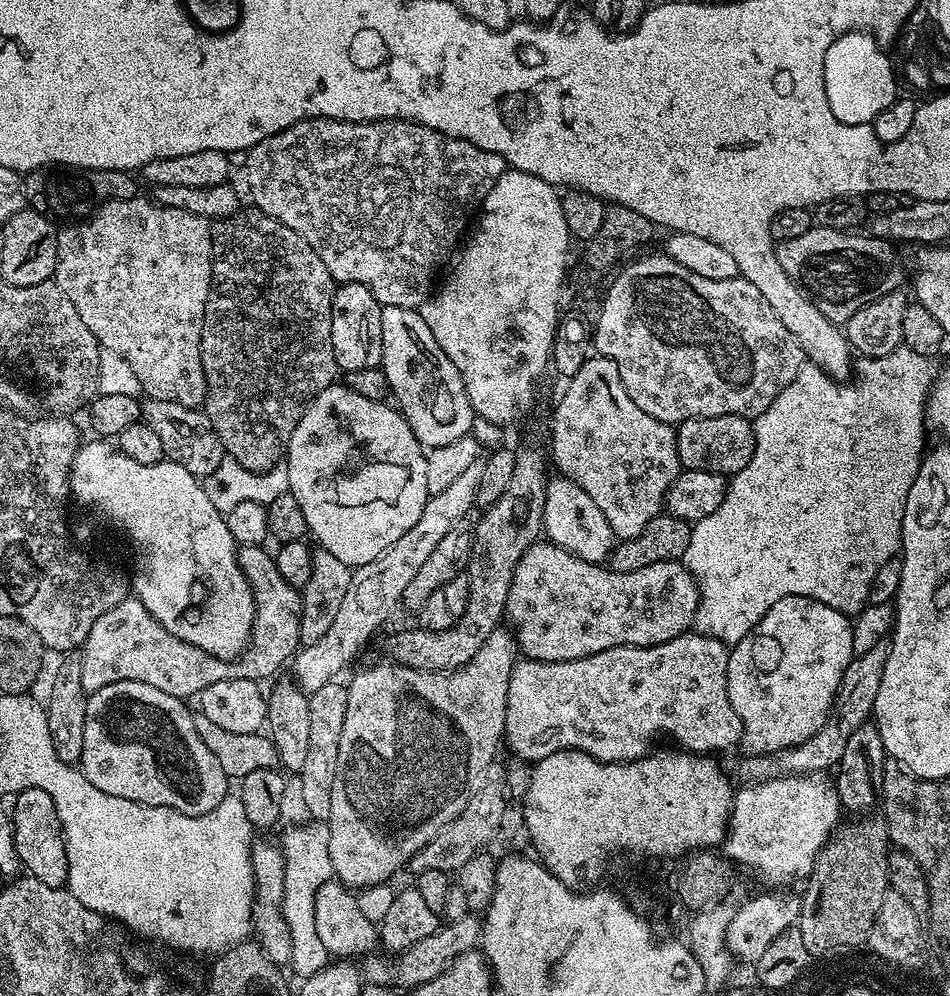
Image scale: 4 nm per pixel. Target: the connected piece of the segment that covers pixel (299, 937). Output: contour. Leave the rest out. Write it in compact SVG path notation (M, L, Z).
M307 822L296 824L284 832L284 837L278 840L281 852L284 853L286 866L286 889L284 893L284 917L290 930L290 958L288 964L292 972L299 978L307 978L318 974L330 963L326 946L322 946L322 938L318 938L318 930L314 926L313 893L292 892L294 888L309 888L315 890L322 887L327 880L333 879L332 863L330 862L330 830L327 823Z

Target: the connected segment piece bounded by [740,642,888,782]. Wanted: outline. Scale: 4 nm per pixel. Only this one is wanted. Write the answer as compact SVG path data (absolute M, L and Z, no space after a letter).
M880 643L874 650L857 655L846 666L846 674L842 674L842 682L836 691L836 701L832 704L832 713L827 722L814 734L814 738L806 738L806 742L771 754L748 754L740 764L740 776L744 782L776 782L779 776L791 778L813 772L827 773L840 763L842 753L846 751L846 742L850 742L850 734L858 730L858 726L869 723L872 707L878 698L878 686L882 686L882 670L886 666L888 644Z

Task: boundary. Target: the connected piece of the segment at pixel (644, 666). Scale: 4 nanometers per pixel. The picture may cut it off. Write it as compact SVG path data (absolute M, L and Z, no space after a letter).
M695 630L684 632L678 638L670 638L670 642L662 642L658 646L646 646L645 648L611 648L602 650L598 654L590 654L586 658L577 660L567 660L566 662L554 662L547 664L541 660L529 660L527 658L517 659L512 667L510 682L508 683L508 701L506 702L506 718L504 719L503 739L506 741L506 748L512 751L513 757L525 762L535 762L546 758L555 752L585 752L596 760L601 760L607 764L622 764L630 760L639 760L641 756L649 751L652 739L659 732L669 732L677 740L681 749L693 754L717 754L723 748L728 748L731 744L739 745L744 735L744 727L734 714L732 705L732 694L730 691L730 681L728 678L728 654L729 649L713 636L701 636Z

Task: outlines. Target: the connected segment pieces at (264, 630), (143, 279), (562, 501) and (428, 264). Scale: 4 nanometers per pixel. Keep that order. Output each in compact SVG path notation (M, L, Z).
M241 547L238 555L240 569L246 574L252 595L256 597L256 621L252 627L252 638L243 656L239 657L240 672L232 669L226 660L219 660L190 642L174 638L157 622L154 614L142 606L135 598L126 598L118 602L90 629L87 640L79 653L82 662L82 686L91 694L110 686L114 682L146 682L146 686L155 686L157 690L166 690L166 694L181 698L199 697L206 686L223 680L255 680L264 682L280 667L287 665L301 647L300 627L302 626L301 589L290 586L282 574L278 574L275 555L271 551L263 552L263 547Z
M137 194L129 200L107 200L101 208L97 208L91 216L61 227L56 233L58 254L56 255L56 284L70 298L74 310L78 310L78 318L90 326L90 334L100 344L101 349L126 358L130 370L134 370L134 378L138 378L141 393L153 400L178 402L187 408L200 408L204 402L206 390L206 374L202 370L202 322L206 314L206 302L212 289L212 224L198 214L190 214L190 210L174 210L170 206L162 206L144 194Z
M562 475L549 479L546 506L544 507L543 535L549 541L562 546L567 552L572 552L591 564L603 565L612 555L618 538L614 530L610 530L610 522L606 522L606 514L598 510L594 498L586 494L580 486Z
M323 118L300 120L294 126L255 144L253 148L248 149L243 160L244 172L248 175L248 188L252 191L253 202L256 203L253 205L266 215L273 216L275 220L280 220L286 226L290 226L290 230L294 230L302 238L306 238L306 242L310 242L310 246L316 251L318 258L322 258L322 262L326 262L326 270L330 270L333 281L340 284L366 286L381 306L389 304L414 309L419 309L420 305L432 295L442 269L449 263L450 257L453 255L458 241L465 235L474 213L483 205L486 194L490 194L494 182L498 182L498 178L506 170L504 159L498 154L494 154L490 150L482 150L470 142L453 136L444 136L432 128L416 124L413 120L367 120L366 122Z

